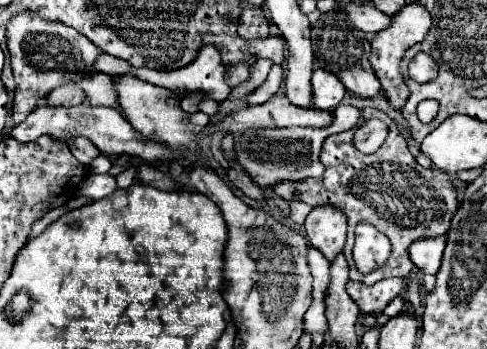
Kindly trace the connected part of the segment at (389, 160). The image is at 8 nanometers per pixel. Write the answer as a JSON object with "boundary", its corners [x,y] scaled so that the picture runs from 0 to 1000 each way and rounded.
{"boundary":[[[762,312],[762,335],[782,341],[799,364],[795,404],[766,444],[749,444],[725,415],[725,387],[737,370],[737,364],[725,364],[717,375],[676,387],[663,404],[659,450],[655,450],[667,479],[663,507],[618,513],[618,519],[577,519],[565,536],[556,536],[573,564],[589,576],[614,570],[639,593],[663,587],[663,582],[696,593],[717,628],[713,696],[704,713],[704,731],[713,736],[717,754],[721,754],[721,713],[725,713],[725,668],[737,639],[745,633],[762,639],[786,673],[799,679],[807,719],[795,754],[786,759],[786,788],[721,788],[721,799],[737,799],[745,811],[766,811],[795,794],[836,794],[840,777],[848,771],[848,754],[840,742],[844,696],[869,679],[914,673],[938,605],[938,559],[926,530],[922,496],[901,484],[869,484],[844,444],[836,404],[819,381],[807,341],[778,312]]]}

